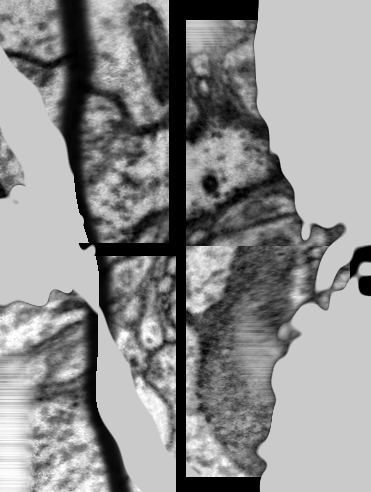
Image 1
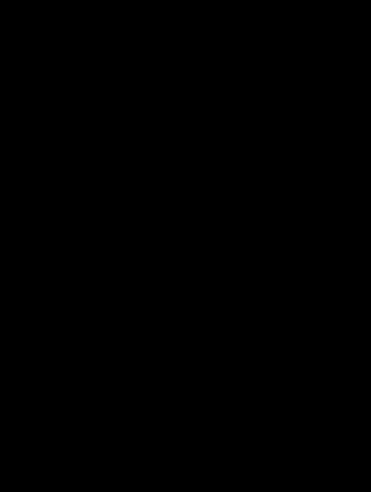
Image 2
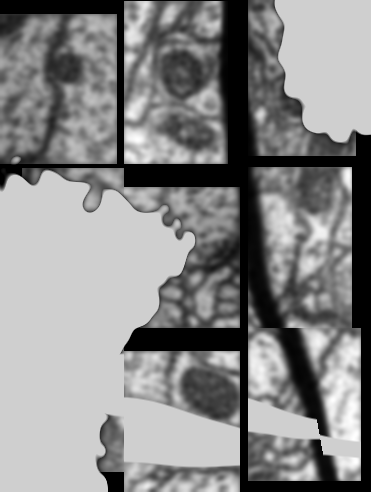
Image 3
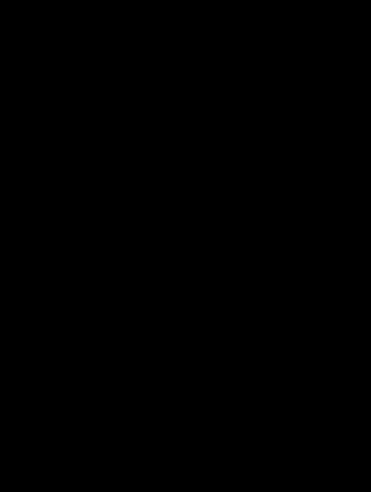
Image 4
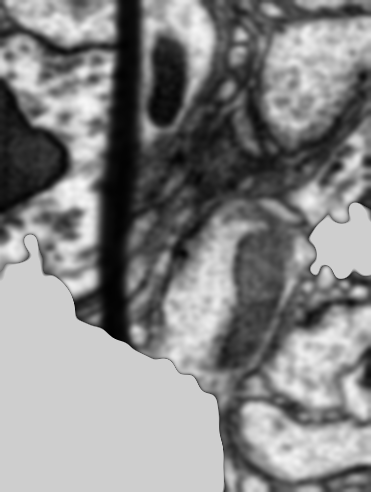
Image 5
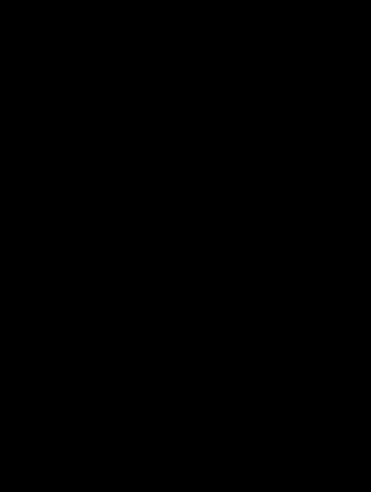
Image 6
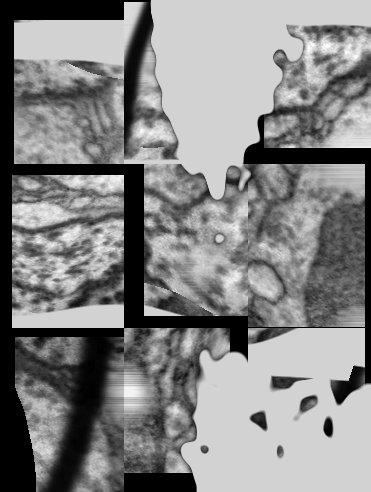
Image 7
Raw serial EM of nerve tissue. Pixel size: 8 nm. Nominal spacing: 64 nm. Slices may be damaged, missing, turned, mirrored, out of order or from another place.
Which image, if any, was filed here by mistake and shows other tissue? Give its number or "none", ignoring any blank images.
3

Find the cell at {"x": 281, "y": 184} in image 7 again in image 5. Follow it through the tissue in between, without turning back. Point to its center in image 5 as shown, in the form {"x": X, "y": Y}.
{"x": 138, "y": 336}

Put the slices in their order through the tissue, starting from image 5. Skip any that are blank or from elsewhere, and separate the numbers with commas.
5, 1, 7

